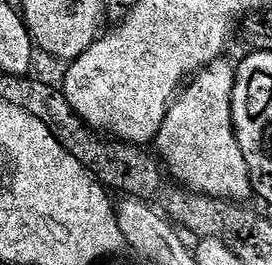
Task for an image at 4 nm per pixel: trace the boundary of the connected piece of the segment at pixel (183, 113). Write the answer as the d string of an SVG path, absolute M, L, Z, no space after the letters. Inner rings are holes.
M223 61L204 66L180 89L155 137L153 150L166 173L170 177L172 174L182 189L243 204L253 194L251 170L237 144L231 115L236 67Z

